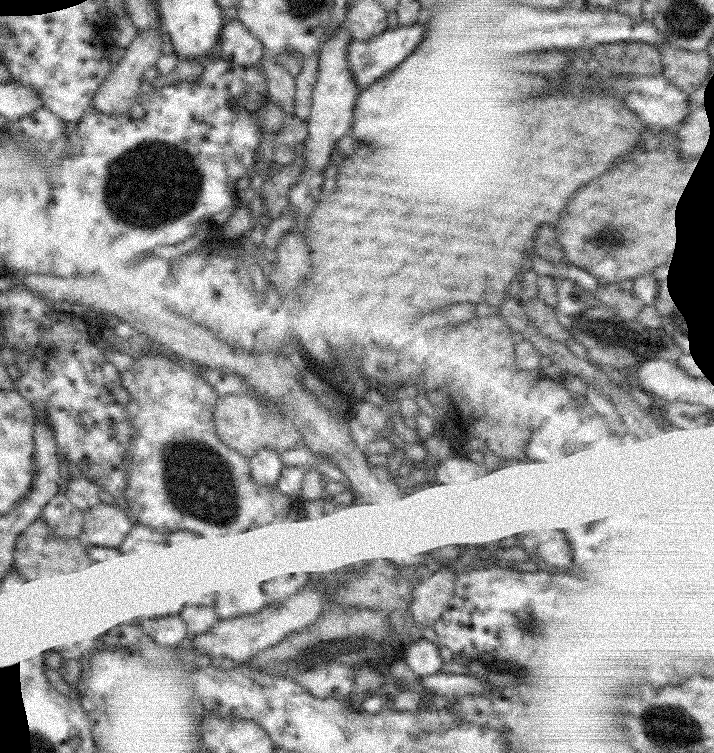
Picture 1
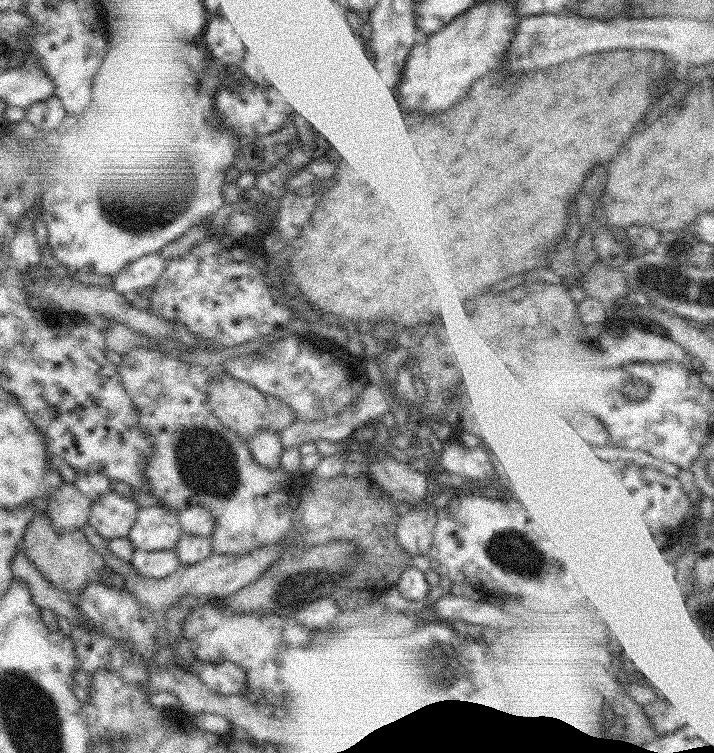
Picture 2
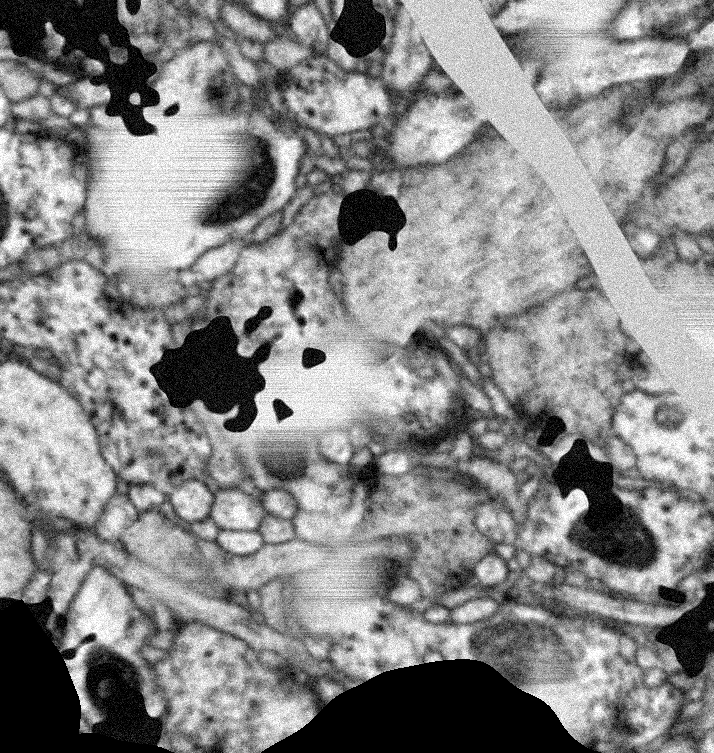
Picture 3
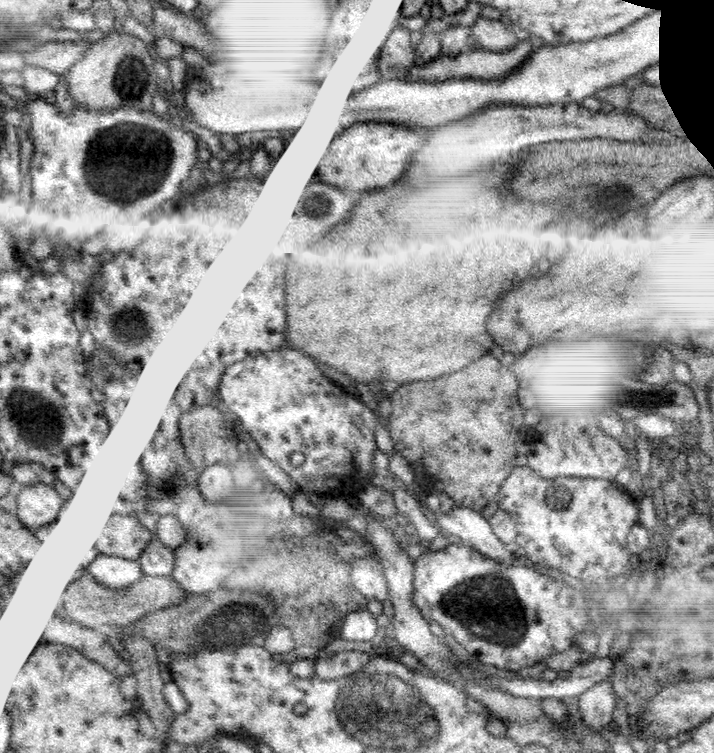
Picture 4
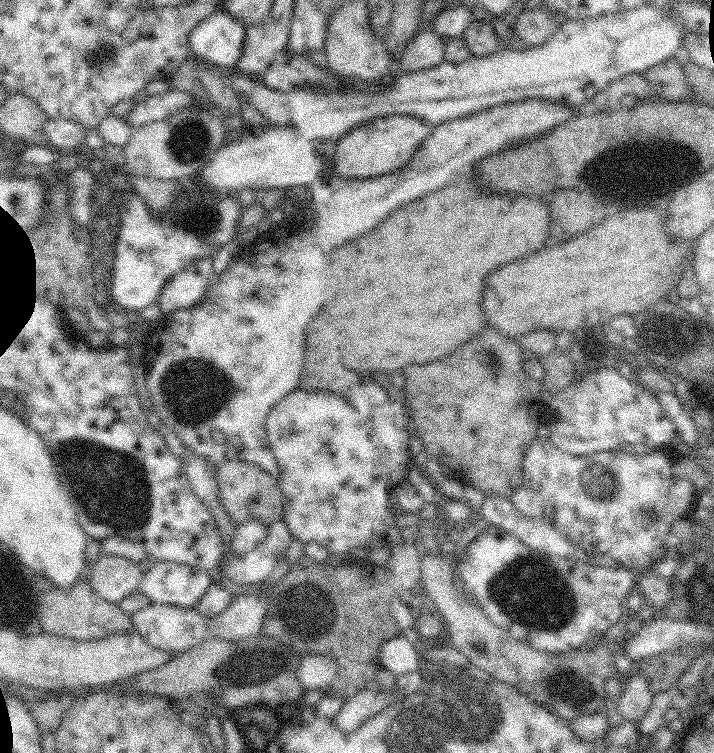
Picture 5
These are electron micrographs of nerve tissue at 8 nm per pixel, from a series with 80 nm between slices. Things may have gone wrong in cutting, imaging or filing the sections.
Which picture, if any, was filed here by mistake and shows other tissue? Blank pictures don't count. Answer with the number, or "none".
none

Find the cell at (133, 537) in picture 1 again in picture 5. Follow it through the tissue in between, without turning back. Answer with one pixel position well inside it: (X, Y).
(173, 584)

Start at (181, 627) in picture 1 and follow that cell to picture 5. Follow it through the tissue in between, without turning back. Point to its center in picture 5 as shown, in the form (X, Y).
(172, 628)

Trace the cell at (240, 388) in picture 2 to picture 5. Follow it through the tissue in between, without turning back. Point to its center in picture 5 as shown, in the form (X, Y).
(247, 493)

